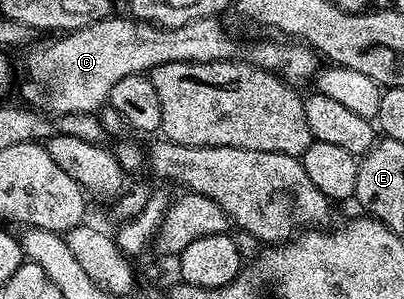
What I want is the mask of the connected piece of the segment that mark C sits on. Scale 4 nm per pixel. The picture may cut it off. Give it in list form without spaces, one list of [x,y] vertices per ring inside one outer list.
[[[110,16],[105,19],[101,19],[99,22],[95,22],[93,25],[80,30],[72,30],[64,33],[62,36],[47,36],[42,40],[36,41],[34,45],[26,51],[27,54],[27,74],[31,77],[31,82],[35,86],[40,86],[43,89],[43,94],[47,97],[47,102],[53,108],[55,114],[80,114],[82,112],[95,112],[100,108],[98,106],[106,107],[108,105],[111,93],[113,92],[113,84],[117,84],[117,80],[125,80],[125,76],[130,74],[147,74],[150,71],[157,69],[161,64],[167,64],[169,62],[225,62],[236,57],[235,54],[235,42],[227,35],[225,27],[219,23],[218,17],[199,18],[193,20],[189,24],[181,24],[177,28],[164,28],[156,26],[150,22],[141,22],[134,17],[126,16],[127,18],[117,18],[117,16]]]

